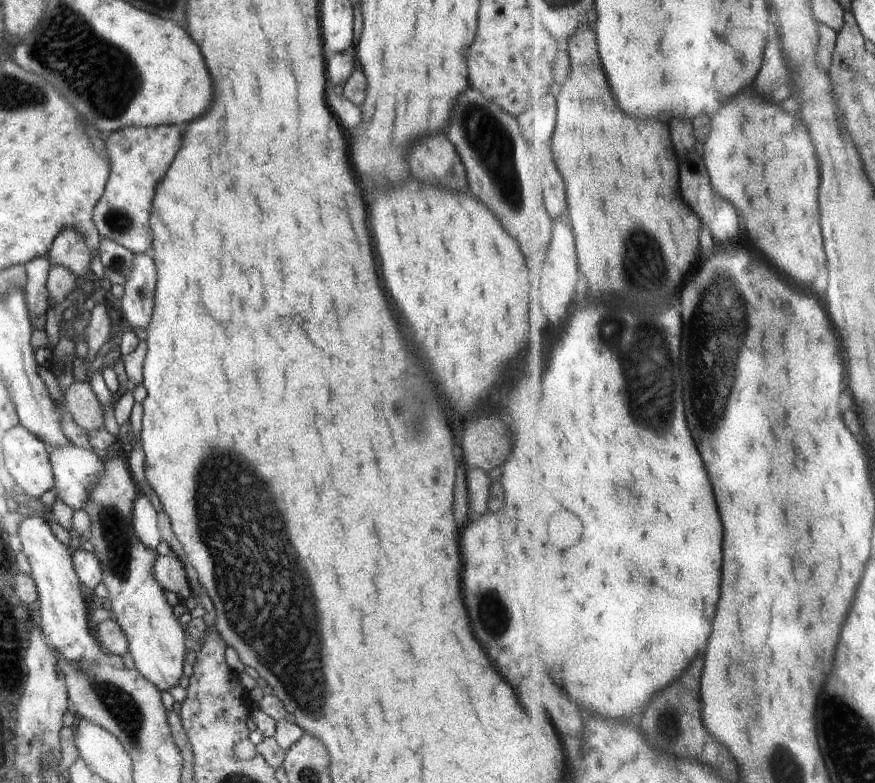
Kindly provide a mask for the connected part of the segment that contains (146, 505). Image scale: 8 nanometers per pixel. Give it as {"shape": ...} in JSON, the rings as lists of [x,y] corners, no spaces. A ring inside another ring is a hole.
{"shape":[[[140,494],[140,498],[135,499],[132,525],[138,541],[152,551],[156,551],[157,546],[162,541],[158,525],[158,514],[152,507],[152,502],[144,494]]]}

